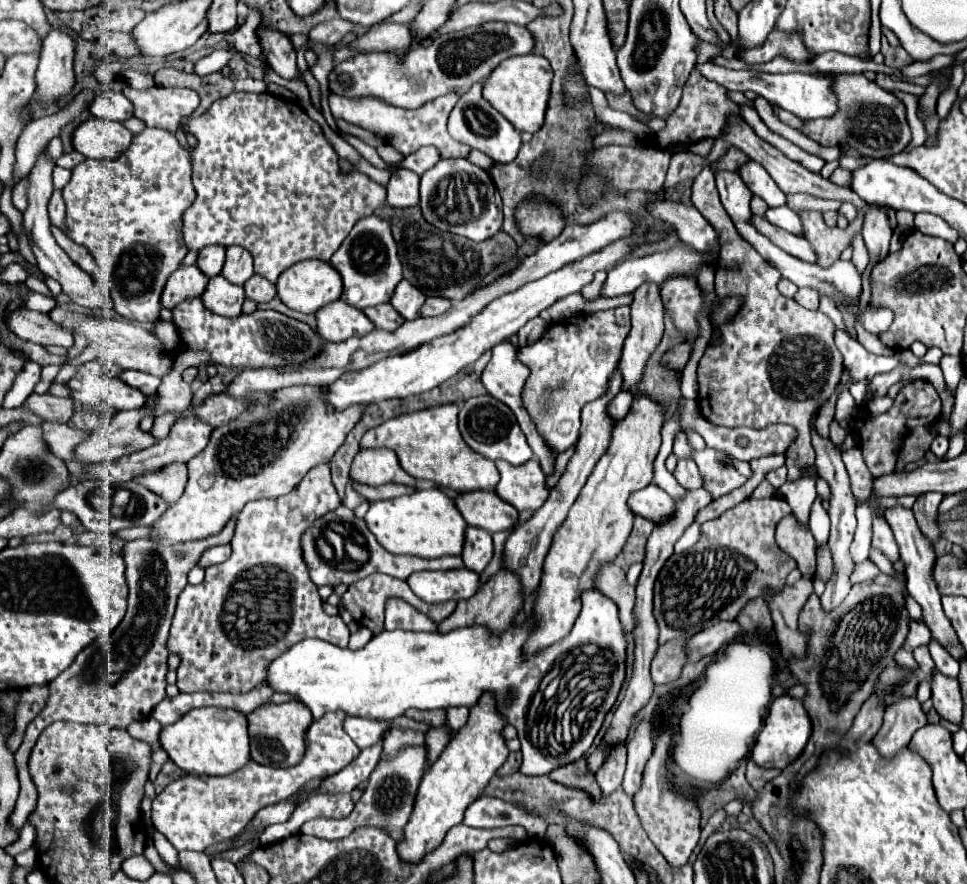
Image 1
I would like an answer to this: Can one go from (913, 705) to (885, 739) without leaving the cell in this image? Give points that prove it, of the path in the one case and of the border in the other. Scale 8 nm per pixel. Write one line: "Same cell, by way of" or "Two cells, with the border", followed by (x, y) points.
Same cell, by way of (899, 719), (891, 735)

